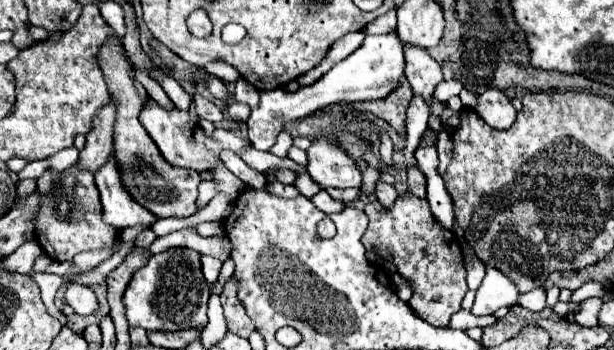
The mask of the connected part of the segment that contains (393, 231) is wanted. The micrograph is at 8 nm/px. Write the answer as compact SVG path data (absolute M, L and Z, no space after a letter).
M409 192L399 196L391 208L383 208L377 200L365 206L369 228L361 242L369 252L377 252L385 260L397 266L397 272L411 284L413 296L407 302L417 316L431 326L447 328L453 312L461 308L461 300L467 294L465 268L461 244L453 232L445 230L431 214L427 200L411 196Z

